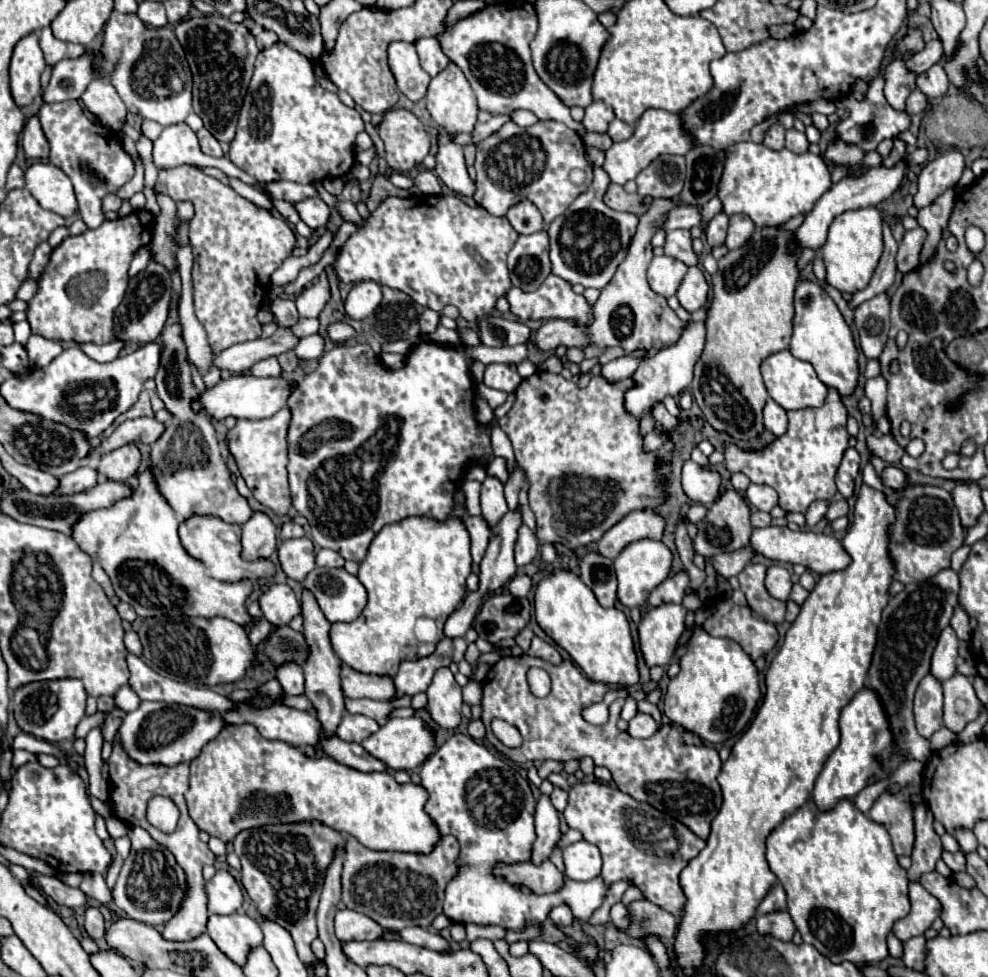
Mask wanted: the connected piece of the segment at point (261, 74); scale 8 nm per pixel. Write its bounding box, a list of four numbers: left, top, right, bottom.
[230,43,364,183]

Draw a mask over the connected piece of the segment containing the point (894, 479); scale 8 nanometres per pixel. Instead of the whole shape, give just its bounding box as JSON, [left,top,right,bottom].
[880,467,908,489]

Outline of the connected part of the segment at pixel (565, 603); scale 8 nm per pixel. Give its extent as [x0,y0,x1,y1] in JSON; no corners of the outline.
[534,569,638,687]

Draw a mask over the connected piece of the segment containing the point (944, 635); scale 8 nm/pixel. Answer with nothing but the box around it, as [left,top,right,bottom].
[930,627,958,681]

